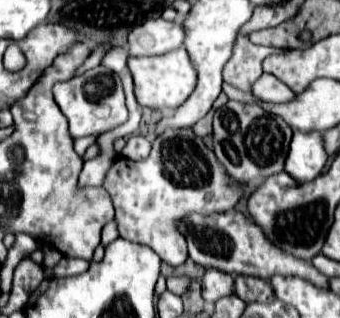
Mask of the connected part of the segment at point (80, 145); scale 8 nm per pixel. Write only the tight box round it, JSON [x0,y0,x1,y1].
[73,134,99,158]

